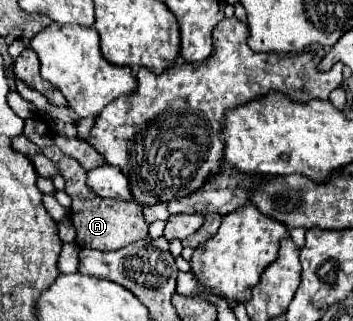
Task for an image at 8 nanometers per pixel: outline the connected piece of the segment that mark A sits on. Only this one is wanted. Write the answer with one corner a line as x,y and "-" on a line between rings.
61,168
61,176
65,178
65,192
73,200
71,222
77,230
77,244
81,248
95,248
95,250
111,252
147,234
149,222
145,222
141,204
127,202
127,200
105,200
101,196
93,196
93,192
89,192
85,184
85,176
87,176
85,168

